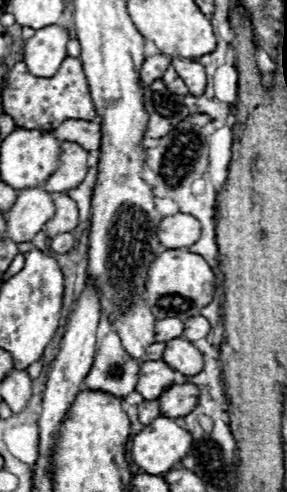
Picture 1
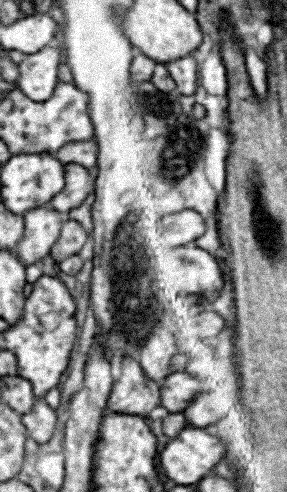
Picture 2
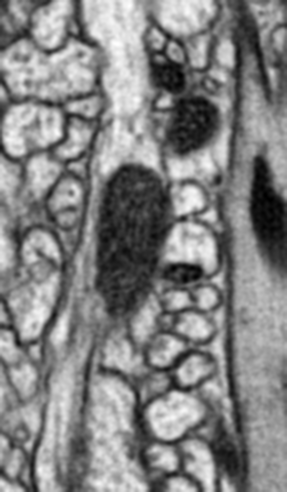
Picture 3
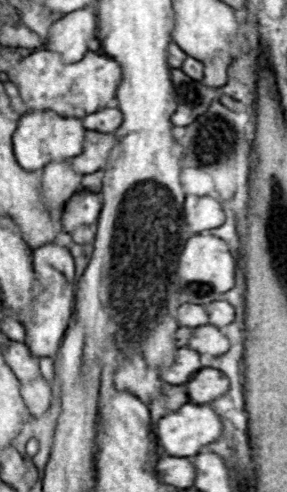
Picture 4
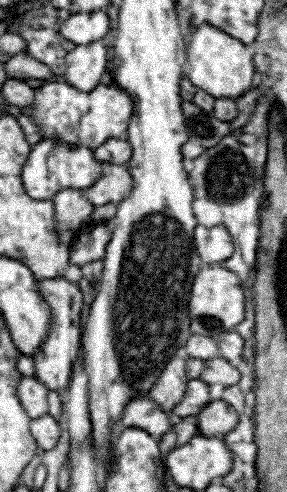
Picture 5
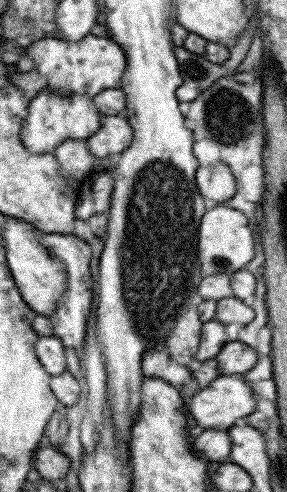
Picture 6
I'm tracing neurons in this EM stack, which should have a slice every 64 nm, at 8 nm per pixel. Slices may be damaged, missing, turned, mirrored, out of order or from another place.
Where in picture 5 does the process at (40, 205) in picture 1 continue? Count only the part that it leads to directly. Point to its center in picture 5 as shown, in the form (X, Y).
(72, 211)

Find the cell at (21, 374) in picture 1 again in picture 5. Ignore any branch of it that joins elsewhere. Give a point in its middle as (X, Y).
(46, 430)

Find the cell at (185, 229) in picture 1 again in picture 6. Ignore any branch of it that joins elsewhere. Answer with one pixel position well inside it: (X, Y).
(216, 181)

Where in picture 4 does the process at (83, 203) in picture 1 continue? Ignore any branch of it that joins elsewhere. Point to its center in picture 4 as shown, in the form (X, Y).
(92, 183)

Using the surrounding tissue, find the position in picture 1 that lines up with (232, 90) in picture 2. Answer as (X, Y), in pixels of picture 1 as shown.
(243, 97)

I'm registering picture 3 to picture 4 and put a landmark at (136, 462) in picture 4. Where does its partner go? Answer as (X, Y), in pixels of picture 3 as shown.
(125, 447)

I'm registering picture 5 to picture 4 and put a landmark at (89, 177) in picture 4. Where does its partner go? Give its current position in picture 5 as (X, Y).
(98, 209)

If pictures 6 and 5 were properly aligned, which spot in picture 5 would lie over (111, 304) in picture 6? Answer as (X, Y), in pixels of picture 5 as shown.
(99, 353)

